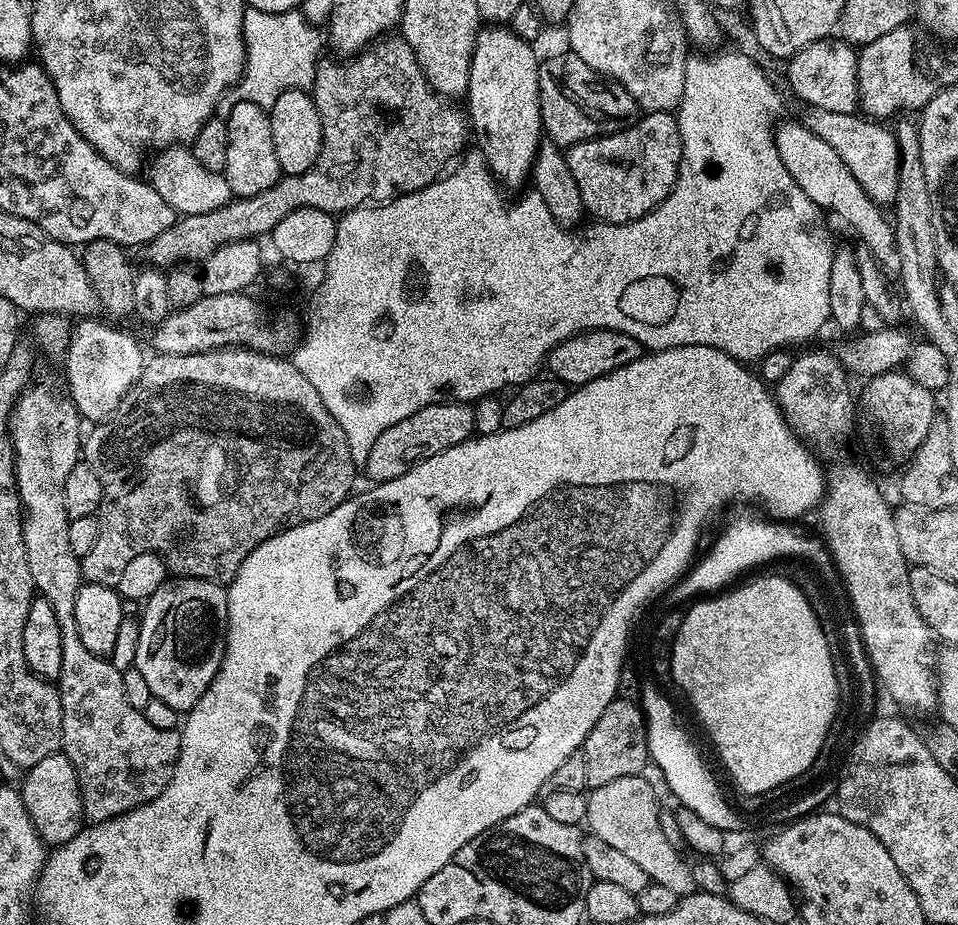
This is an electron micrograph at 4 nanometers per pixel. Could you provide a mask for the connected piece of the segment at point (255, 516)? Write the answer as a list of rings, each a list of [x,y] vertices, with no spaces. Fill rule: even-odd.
[[[229,346],[218,348],[215,352],[153,355],[145,363],[140,377],[131,390],[122,398],[119,411],[108,419],[99,421],[93,428],[96,429],[89,436],[87,433],[82,444],[83,463],[92,467],[94,474],[98,474],[98,482],[102,486],[102,502],[98,513],[100,518],[98,542],[94,542],[90,554],[86,554],[80,561],[81,577],[90,584],[116,588],[128,563],[138,558],[138,554],[147,552],[163,556],[166,567],[173,577],[198,576],[211,578],[217,582],[231,581],[244,559],[259,544],[283,532],[287,527],[293,528],[330,514],[330,510],[334,510],[354,492],[352,483],[356,480],[358,464],[352,455],[346,434],[326,410],[318,390],[314,390],[314,386],[310,386],[310,382],[306,382],[306,378],[298,374],[291,359],[281,358],[276,354],[265,354],[243,346]]]

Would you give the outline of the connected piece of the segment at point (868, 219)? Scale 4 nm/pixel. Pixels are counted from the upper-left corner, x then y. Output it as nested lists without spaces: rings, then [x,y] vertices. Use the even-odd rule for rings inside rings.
[[[801,121],[784,122],[776,126],[773,133],[779,157],[790,172],[799,188],[806,194],[809,203],[824,208],[838,216],[860,236],[863,244],[870,250],[873,258],[892,276],[899,275],[901,254],[896,248],[896,233],[893,223],[882,215],[881,205],[865,192],[850,168],[835,153],[828,142],[818,138],[811,128]]]

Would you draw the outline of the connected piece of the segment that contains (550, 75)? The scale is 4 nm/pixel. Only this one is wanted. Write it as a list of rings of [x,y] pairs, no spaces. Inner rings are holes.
[[[571,54],[552,56],[540,65],[540,123],[543,131],[553,144],[571,146],[583,140],[593,140],[596,136],[606,136],[609,132],[619,132],[633,123],[638,116],[636,99],[626,90],[626,86],[607,76],[601,76],[582,58]]]

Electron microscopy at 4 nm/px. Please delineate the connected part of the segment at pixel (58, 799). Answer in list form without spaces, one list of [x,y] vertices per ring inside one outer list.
[[[63,750],[46,754],[42,762],[27,769],[23,776],[24,784],[19,785],[20,797],[45,845],[59,846],[70,842],[70,838],[77,836],[86,824],[78,774],[74,774],[74,766],[70,758]]]

